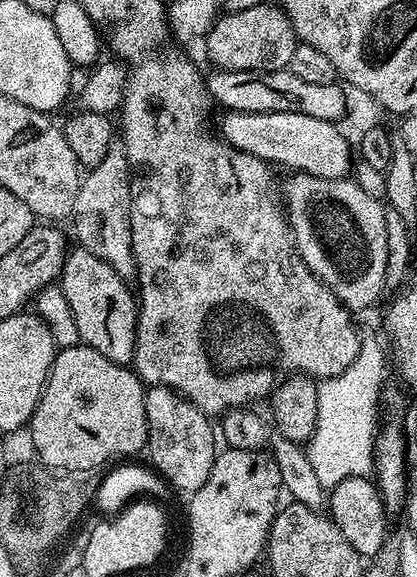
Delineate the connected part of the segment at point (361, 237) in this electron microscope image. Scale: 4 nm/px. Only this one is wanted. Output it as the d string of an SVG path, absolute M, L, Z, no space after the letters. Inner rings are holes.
M301 173L287 174L287 179L280 183L280 199L284 204L284 214L286 222L290 229L290 237L294 241L294 250L298 252L298 256L304 261L304 265L308 265L308 269L315 277L321 281L325 287L332 292L342 303L343 307L349 307L351 312L358 313L365 307L370 307L378 298L381 297L382 291L386 287L386 262L388 261L388 240L384 233L384 225L386 224L386 207L383 200L377 194L369 195L364 193L360 183L355 183L353 178L344 179L325 179L324 177L312 177Z

